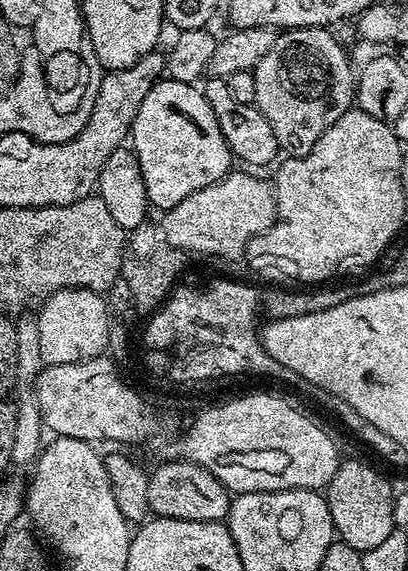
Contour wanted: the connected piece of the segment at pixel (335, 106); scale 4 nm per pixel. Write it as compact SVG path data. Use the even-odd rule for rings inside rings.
M292 28L275 35L272 46L264 58L252 69L255 76L254 104L268 118L268 126L272 126L272 134L276 134L276 142L283 153L291 157L303 156L316 146L318 139L336 122L336 118L350 111L356 100L356 68L350 65L342 44L333 36L333 31L320 28Z

